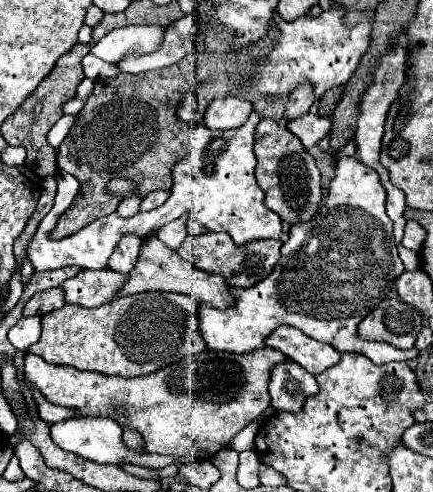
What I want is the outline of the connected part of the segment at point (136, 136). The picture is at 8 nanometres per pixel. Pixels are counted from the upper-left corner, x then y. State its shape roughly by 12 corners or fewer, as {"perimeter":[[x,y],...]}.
{"perimeter":[[196,59],[98,79],[58,149],[80,191],[54,239],[110,215],[112,177],[172,187]]}

